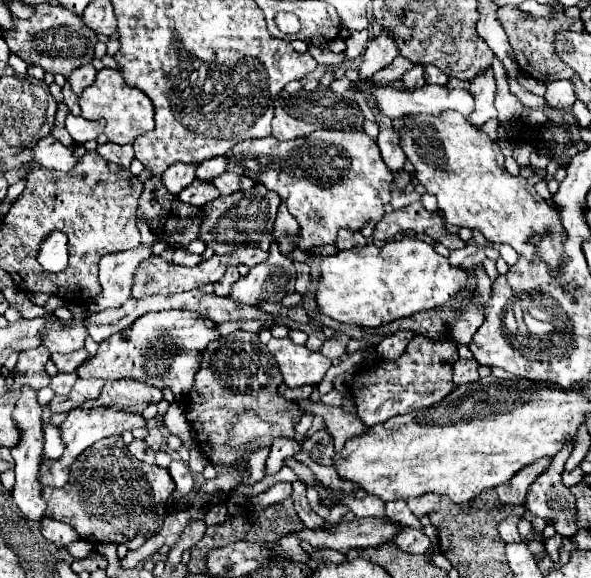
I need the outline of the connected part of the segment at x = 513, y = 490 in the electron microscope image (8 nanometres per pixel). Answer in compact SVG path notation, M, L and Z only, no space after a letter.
M538 459L538 463L524 467L522 471L518 471L518 475L514 475L514 479L510 479L510 483L496 487L498 493L498 505L524 505L526 503L526 493L530 489L530 485L536 481L536 477L546 471L550 465L550 459Z

